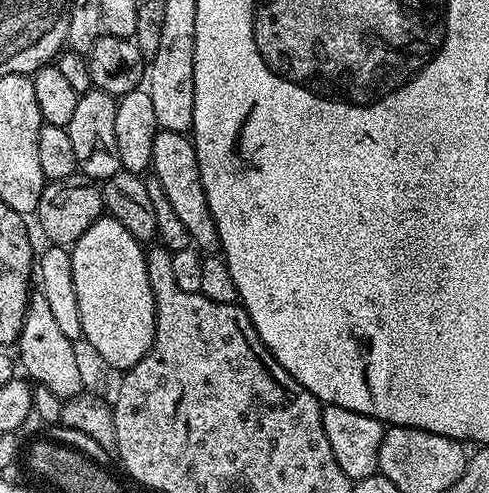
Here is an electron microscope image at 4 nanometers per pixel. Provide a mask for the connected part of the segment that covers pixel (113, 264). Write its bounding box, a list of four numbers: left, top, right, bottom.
[70,217,154,369]

